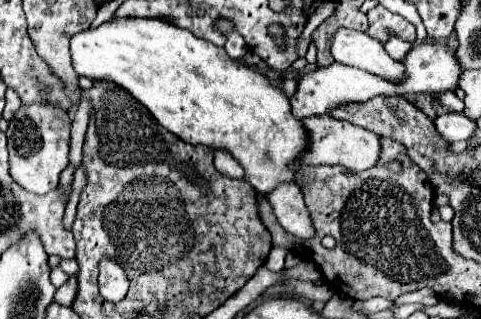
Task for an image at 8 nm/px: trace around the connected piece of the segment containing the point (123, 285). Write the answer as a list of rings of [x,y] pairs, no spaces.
[[[103,259],[101,261],[101,273],[109,273],[111,275],[99,275],[99,289],[101,289],[101,295],[107,299],[107,301],[119,301],[127,295],[127,289],[129,289],[129,281],[127,281],[127,275],[125,271],[111,259]]]

